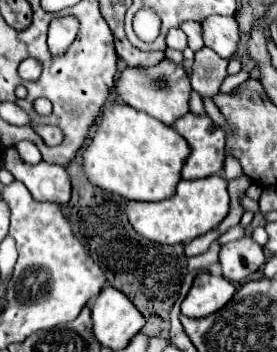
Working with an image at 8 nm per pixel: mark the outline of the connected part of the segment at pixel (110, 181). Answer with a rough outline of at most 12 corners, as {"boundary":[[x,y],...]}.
{"boundary":[[106,103],[82,151],[88,181],[134,201],[174,193],[186,139]]}

